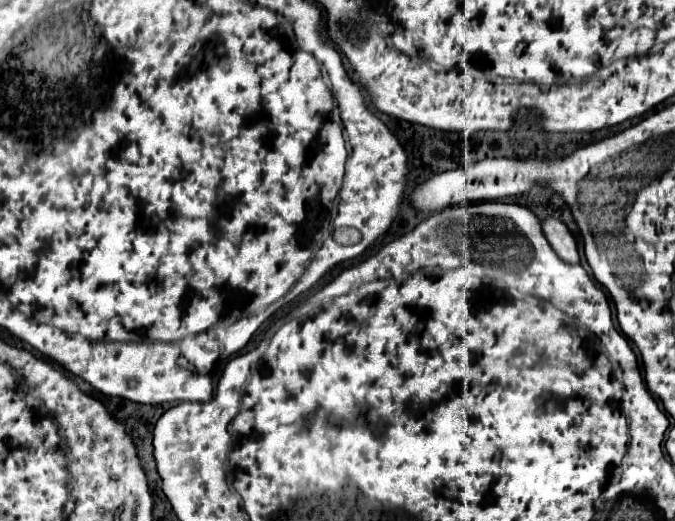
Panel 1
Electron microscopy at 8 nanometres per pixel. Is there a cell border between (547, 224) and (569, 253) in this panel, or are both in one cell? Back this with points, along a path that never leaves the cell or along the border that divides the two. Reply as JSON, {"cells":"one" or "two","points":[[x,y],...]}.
{"cells":"one","points":[[557,240]]}

